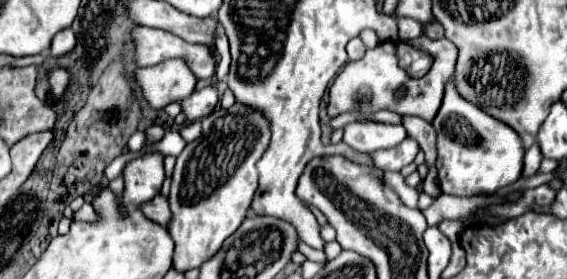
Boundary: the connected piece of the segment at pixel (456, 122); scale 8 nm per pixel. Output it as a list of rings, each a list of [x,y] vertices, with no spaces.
[[[450,80],[444,88],[444,98],[442,98],[442,106],[436,114],[436,118],[432,120],[436,132],[438,132],[438,160],[436,160],[436,168],[438,168],[438,180],[440,180],[440,188],[444,194],[454,194],[454,196],[478,196],[478,194],[494,194],[506,186],[512,186],[522,172],[522,158],[524,158],[524,148],[522,142],[518,138],[518,134],[508,128],[504,122],[488,116],[486,112],[482,112],[478,106],[474,106],[472,102],[464,100],[458,92],[454,82]]]

